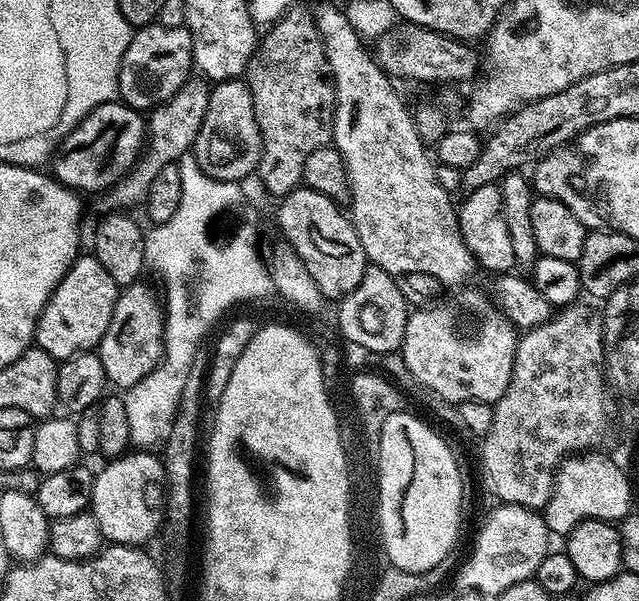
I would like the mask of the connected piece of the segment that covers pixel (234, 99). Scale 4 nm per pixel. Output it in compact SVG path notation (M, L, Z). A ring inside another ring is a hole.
M234 78L214 83L209 89L207 114L203 126L191 149L197 164L216 180L244 181L244 176L253 176L261 157L261 135L259 122L255 122L255 102L244 79Z

